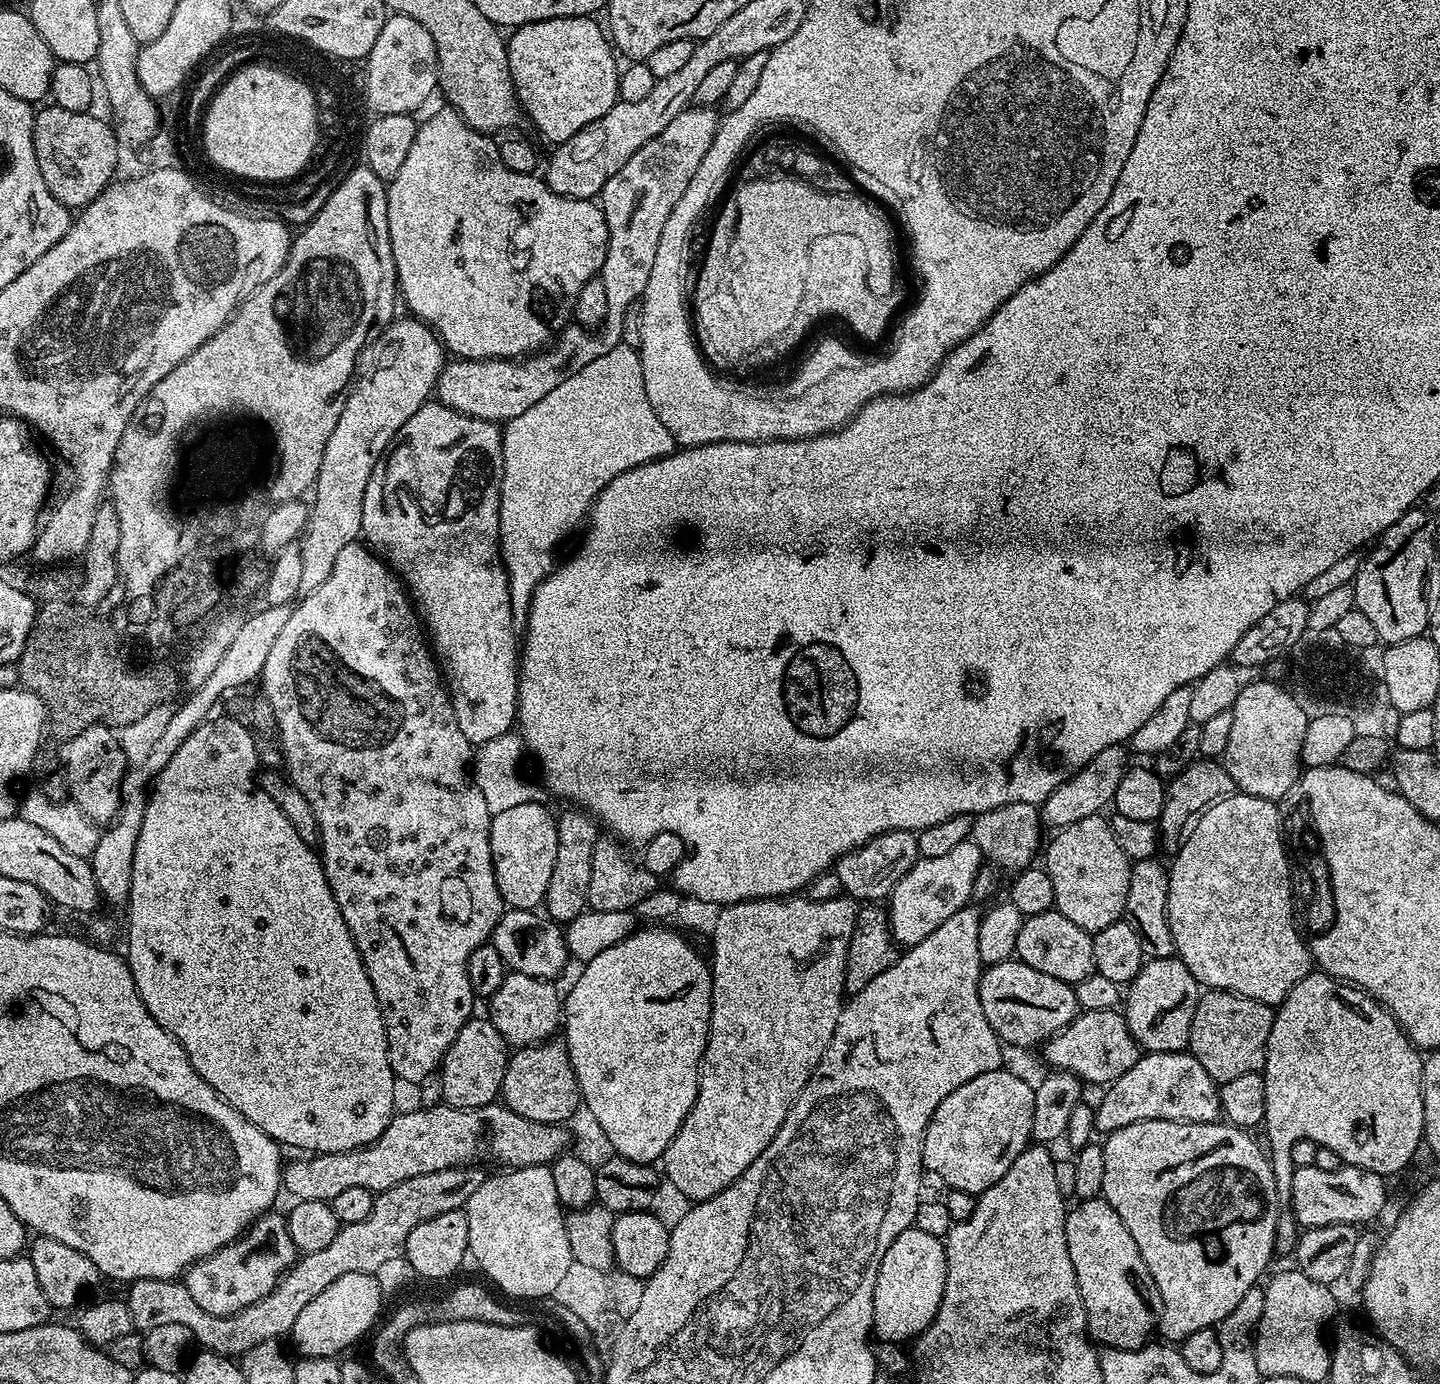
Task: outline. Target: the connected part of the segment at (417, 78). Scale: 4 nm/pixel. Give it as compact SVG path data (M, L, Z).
M389 15L366 57L364 95L367 107L372 107L371 111L377 116L419 113L432 91L437 91L439 75L434 38L430 38L426 26L409 16Z

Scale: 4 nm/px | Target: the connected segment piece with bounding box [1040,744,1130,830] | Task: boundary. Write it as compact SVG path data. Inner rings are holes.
M1124 744L1106 746L1102 754L1098 754L1084 768L1079 768L1069 780L1058 786L1058 790L1050 794L1050 798L1044 800L1040 808L1041 821L1047 827L1049 824L1052 830L1059 830L1074 822L1082 822L1082 818L1103 813L1103 808L1112 804L1114 794L1118 790L1118 782L1122 782L1124 773L1130 767L1127 751L1129 752L1129 749Z

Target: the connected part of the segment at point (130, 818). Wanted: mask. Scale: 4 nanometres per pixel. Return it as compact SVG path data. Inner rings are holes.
M268 604L261 612L244 616L242 626L238 626L238 634L230 641L230 647L226 654L222 654L222 662L193 692L192 697L181 706L177 712L173 711L168 717L168 725L162 735L154 744L146 761L142 765L131 765L124 774L120 784L120 806L116 812L114 823L107 825L101 832L99 841L95 844L95 850L90 863L94 870L95 882L105 901L125 903L128 899L129 886L132 881L134 846L137 845L138 834L141 833L142 818L145 816L145 807L148 804L148 793L151 784L157 774L166 768L170 759L183 742L193 733L198 725L204 723L213 715L212 707L223 698L227 692L236 692L244 688L248 683L259 681L260 672L266 666L266 658L270 649L282 634L286 622L292 613L292 604L274 606Z

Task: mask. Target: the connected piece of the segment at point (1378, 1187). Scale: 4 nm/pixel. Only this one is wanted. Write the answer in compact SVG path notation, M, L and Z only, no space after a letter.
M1316 1164L1295 1169L1292 1176L1292 1204L1297 1225L1301 1229L1331 1224L1368 1224L1384 1208L1388 1200L1385 1177L1365 1168L1341 1166L1338 1170L1318 1170Z

